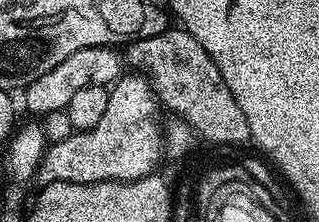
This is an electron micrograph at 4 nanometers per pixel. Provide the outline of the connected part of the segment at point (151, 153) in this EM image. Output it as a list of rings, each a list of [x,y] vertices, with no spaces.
[[[130,71],[118,78],[110,89],[108,108],[96,127],[85,131],[75,131],[68,139],[50,145],[42,162],[38,165],[37,180],[42,185],[53,181],[64,183],[100,183],[101,181],[135,181],[141,177],[151,176],[154,169],[164,158],[164,121],[158,118],[160,104],[157,94],[149,80],[141,72]]]

